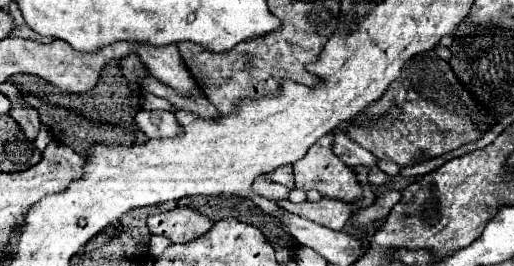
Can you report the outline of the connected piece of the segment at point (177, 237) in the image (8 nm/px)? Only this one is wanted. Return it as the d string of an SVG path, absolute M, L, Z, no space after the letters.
M176 207L174 211L158 213L148 217L148 229L154 235L164 235L172 243L186 243L206 233L212 223L190 207Z

